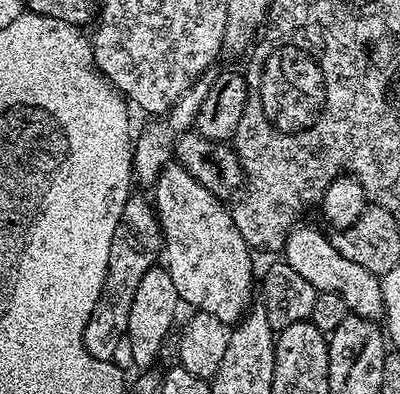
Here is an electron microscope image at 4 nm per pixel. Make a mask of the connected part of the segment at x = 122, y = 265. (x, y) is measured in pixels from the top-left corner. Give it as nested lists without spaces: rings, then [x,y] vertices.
[[[131,194],[123,206],[123,214],[115,226],[115,234],[111,238],[111,250],[109,251],[109,265],[105,271],[105,287],[101,290],[101,297],[97,308],[93,312],[92,323],[101,324],[106,320],[109,323],[109,337],[100,336],[94,330],[85,333],[85,349],[94,356],[96,360],[109,362],[114,359],[113,351],[117,343],[122,343],[127,333],[127,318],[131,310],[131,302],[139,281],[143,274],[158,263],[163,252],[163,237],[161,235],[161,224],[157,220],[157,214],[150,197]]]

